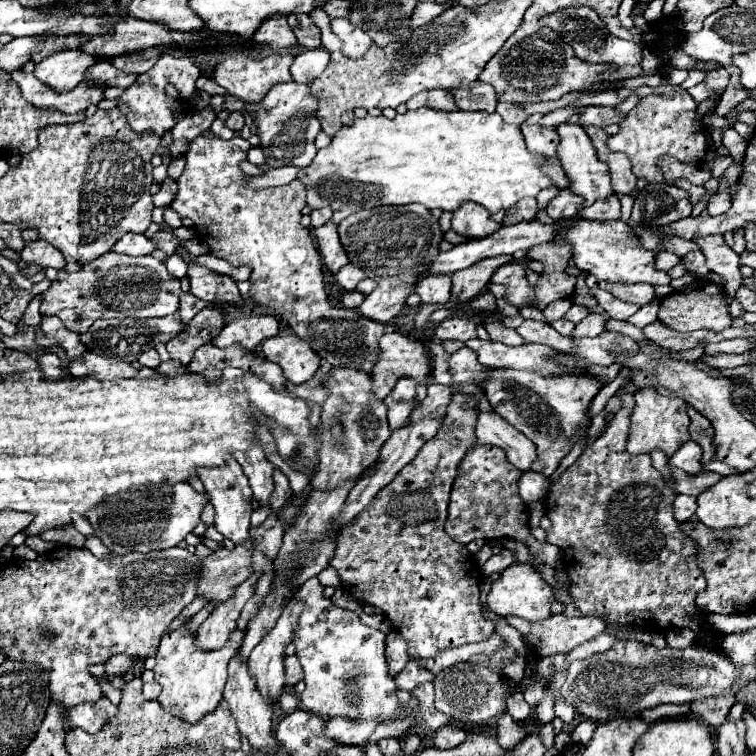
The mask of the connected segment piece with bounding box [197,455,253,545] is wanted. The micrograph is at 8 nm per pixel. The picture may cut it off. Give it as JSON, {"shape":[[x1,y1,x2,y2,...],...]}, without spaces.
{"shape":[[233,455,225,457,225,465,217,467,217,469,207,469,201,467,197,469,199,479,205,485,205,491,211,495,211,505,215,507,215,527,221,535,225,535,227,539,231,539,235,545,243,543,249,537,249,517,253,513,253,505,251,505,251,487,247,483,247,477,241,469,241,465,233,459]]}

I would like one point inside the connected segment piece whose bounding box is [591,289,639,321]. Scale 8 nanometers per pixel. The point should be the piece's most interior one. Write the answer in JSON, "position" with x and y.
{"position":[615,309]}

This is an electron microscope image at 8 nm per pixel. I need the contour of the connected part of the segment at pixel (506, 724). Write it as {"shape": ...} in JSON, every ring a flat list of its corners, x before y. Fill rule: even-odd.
{"shape":[[507,711,497,717,495,739,499,741,499,745,501,745,503,749,513,749,513,747,517,747,525,737,527,737,525,727,523,727,521,723,517,723]]}

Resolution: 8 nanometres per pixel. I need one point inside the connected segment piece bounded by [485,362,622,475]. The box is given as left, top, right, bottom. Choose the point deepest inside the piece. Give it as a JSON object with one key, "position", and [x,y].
{"position":[550,410]}

